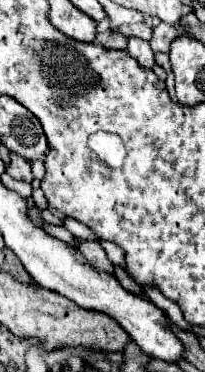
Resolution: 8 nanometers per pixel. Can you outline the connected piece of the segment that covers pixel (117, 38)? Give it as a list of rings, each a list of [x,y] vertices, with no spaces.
[[[101,32],[97,34],[95,42],[99,42],[101,46],[109,48],[109,50],[125,50],[127,48],[127,38],[123,34],[115,34],[115,32]]]

